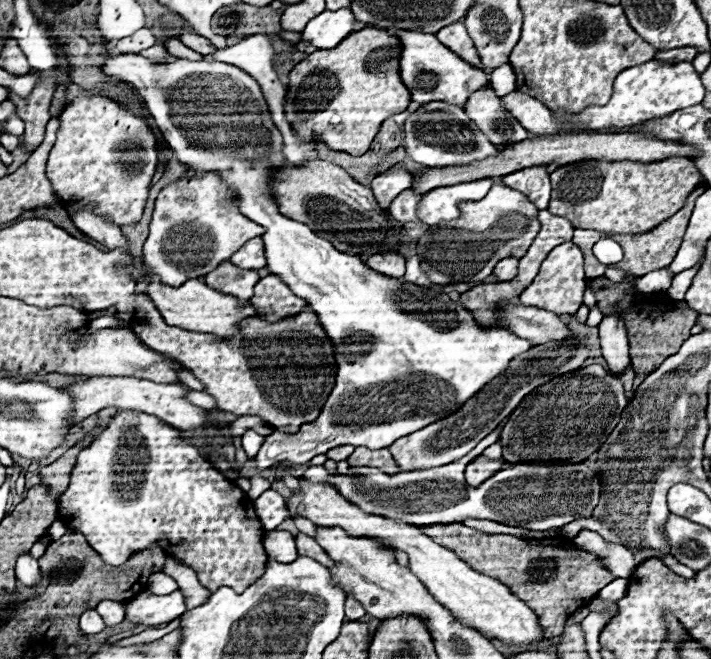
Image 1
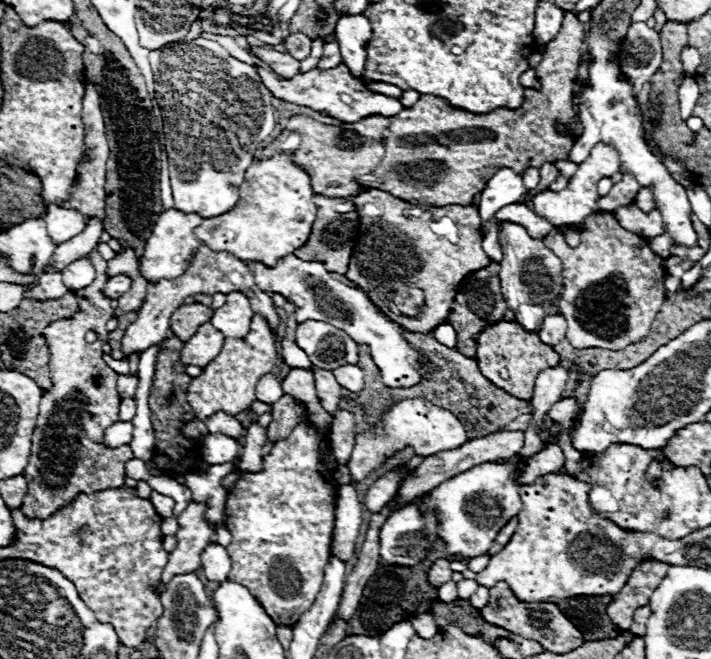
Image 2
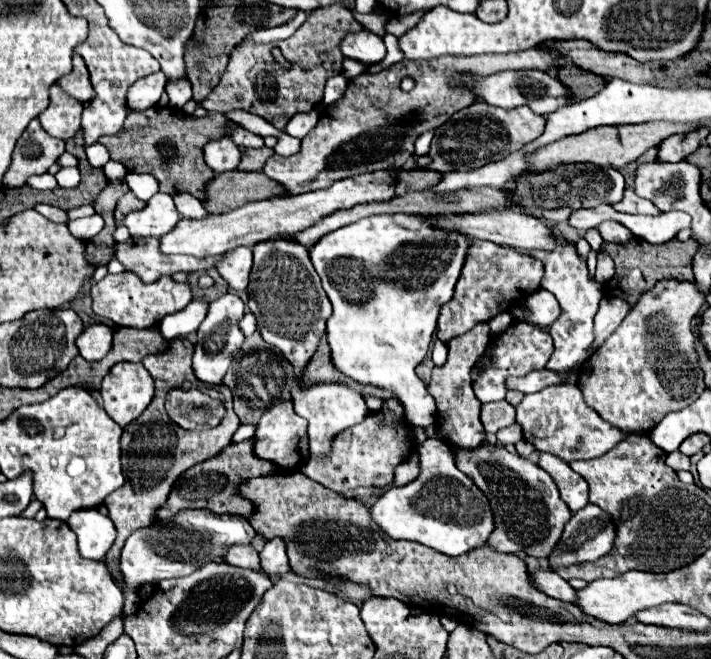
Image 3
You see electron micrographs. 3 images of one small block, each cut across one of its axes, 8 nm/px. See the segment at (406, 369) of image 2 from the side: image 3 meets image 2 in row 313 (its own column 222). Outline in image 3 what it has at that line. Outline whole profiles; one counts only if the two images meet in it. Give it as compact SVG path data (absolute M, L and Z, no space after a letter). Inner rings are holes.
M224 294L218 300L210 302L208 314L204 322L198 328L198 342L196 342L196 352L194 352L194 374L198 380L206 384L220 384L234 354L240 350L244 342L244 334L240 330L240 318L244 316L244 302L236 294Z

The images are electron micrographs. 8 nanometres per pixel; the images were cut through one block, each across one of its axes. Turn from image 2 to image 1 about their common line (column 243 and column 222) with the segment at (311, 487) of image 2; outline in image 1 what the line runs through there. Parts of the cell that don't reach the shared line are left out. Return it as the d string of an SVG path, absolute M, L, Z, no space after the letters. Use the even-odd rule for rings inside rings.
M118 410L108 422L108 428L80 452L70 486L60 496L58 518L66 528L80 530L110 566L122 566L130 554L158 544L168 556L194 568L200 584L210 592L220 586L230 586L238 594L244 592L248 584L260 576L268 558L262 546L264 528L248 494L226 480L224 474L218 472L196 446L184 442L172 426L136 410Z

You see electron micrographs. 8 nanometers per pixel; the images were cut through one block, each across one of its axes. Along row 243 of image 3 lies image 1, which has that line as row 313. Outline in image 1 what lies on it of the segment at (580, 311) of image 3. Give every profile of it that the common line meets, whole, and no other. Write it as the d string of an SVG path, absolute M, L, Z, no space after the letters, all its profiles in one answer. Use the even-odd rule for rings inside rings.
M564 242L548 254L548 258L542 262L538 276L520 294L518 302L536 306L536 308L548 308L550 312L556 312L556 314L574 314L582 306L584 286L586 286L586 276L584 276L584 266L582 266L582 252L576 244Z

